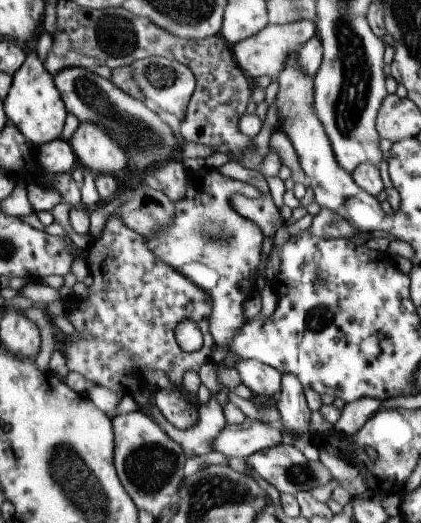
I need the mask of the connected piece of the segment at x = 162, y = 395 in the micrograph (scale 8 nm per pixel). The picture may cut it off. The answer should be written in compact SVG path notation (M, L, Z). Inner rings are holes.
M178 388L173 392L165 389L155 389L154 407L159 413L177 429L190 428L197 421L198 413L194 406L190 406L178 393Z

